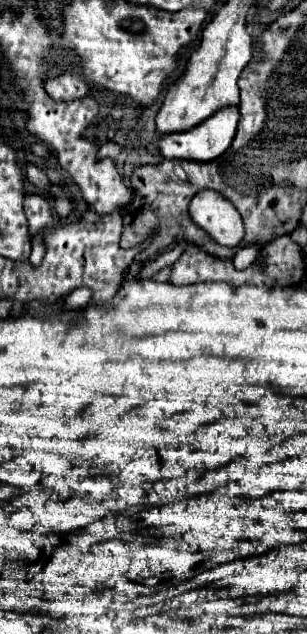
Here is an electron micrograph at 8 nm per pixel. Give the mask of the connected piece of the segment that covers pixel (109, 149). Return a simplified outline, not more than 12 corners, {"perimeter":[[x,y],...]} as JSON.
{"perimeter":[[113,141],[101,145],[97,159],[115,158],[122,148]]}

